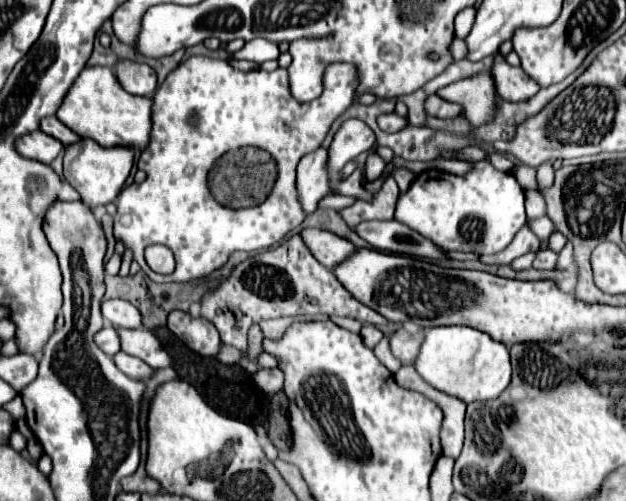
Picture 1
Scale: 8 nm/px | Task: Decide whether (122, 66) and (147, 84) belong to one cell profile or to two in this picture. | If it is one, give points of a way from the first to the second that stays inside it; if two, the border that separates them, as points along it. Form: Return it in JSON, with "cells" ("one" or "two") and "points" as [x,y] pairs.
{"cells":"one","points":[[137,73]]}

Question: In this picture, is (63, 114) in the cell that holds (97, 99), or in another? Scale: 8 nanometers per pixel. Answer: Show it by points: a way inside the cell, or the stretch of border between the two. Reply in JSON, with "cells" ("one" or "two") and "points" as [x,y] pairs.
{"cells":"one","points":[[74,117]]}

